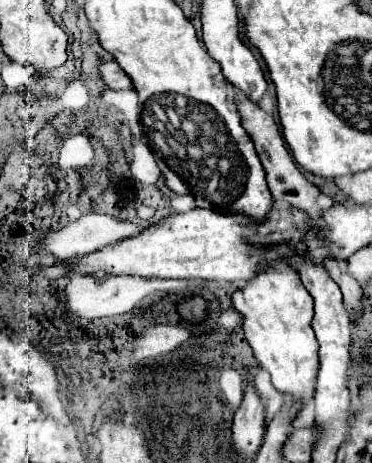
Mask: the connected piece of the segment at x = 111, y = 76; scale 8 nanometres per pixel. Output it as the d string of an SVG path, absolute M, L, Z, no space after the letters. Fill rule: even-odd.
M101 62L99 64L99 76L111 90L125 90L133 88L129 76L119 68L117 62Z

